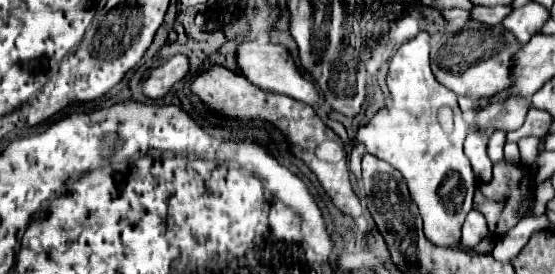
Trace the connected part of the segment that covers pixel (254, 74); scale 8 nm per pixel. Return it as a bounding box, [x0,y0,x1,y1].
[237,42,321,112]

